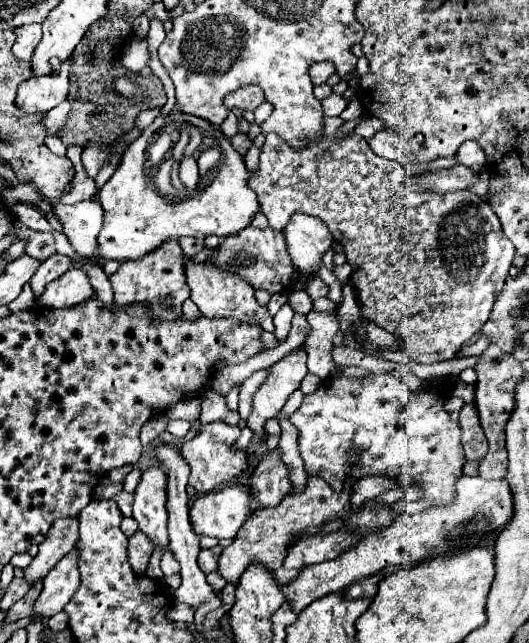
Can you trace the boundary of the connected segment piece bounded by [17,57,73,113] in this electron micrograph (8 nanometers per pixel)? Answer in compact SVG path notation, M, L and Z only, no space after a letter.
M72 57L65 59L57 77L45 75L45 77L33 77L21 83L17 93L17 105L27 113L35 113L35 111L49 111L57 107L61 101L65 101L69 93L72 63Z

